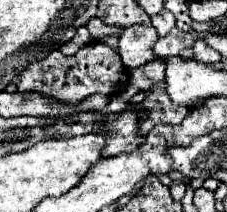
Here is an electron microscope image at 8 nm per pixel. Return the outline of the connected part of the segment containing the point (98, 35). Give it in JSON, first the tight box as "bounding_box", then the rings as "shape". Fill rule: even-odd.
{"bounding_box":[86,17,122,41],"shape":[[[92,17],[86,27],[88,27],[88,31],[90,31],[92,41],[100,41],[100,39],[106,37],[106,35],[118,37],[118,35],[122,33],[122,29],[110,29],[110,25],[102,25],[102,21],[98,21],[98,17]]]}

